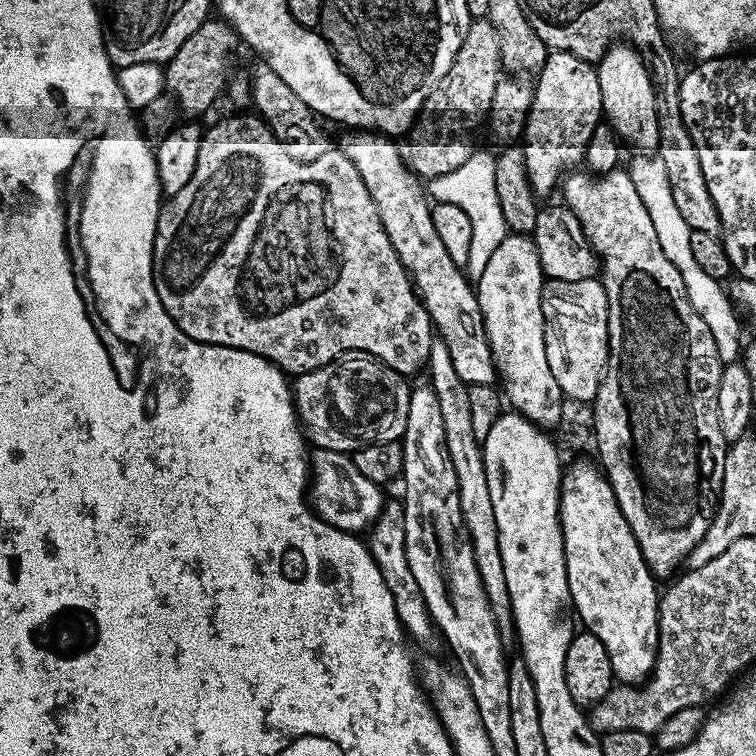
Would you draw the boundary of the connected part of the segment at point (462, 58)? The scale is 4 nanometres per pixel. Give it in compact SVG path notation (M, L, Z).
M487 18L472 20L446 78L428 95L407 133L406 160L417 177L432 181L458 169L472 156L472 135L491 113L494 90L501 78L498 34Z

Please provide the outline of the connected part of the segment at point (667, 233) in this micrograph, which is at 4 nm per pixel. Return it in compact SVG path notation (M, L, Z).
M648 154L637 155L637 160L630 165L632 181L638 186L638 194L646 205L650 219L654 221L654 230L658 234L658 242L662 242L662 254L674 262L678 274L682 274L682 282L686 286L686 294L690 298L690 306L706 322L706 330L710 330L710 338L714 338L714 346L718 346L721 365L731 364L741 355L742 340L740 344L740 320L736 317L737 309L734 307L725 285L719 280L710 278L710 274L699 268L698 261L690 250L690 234L686 218L678 210L674 202L674 194L670 194L670 178L666 178L666 166L658 158Z

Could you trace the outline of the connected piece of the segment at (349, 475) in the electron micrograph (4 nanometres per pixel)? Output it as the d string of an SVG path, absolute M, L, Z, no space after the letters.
M316 448L310 456L310 503L312 511L330 526L343 532L360 534L375 524L386 506L381 485L375 484L358 470L351 455Z

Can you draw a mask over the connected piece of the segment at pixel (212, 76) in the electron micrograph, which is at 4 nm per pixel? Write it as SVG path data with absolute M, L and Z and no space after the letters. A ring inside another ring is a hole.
M209 18L203 20L178 46L178 50L163 65L164 87L167 95L176 102L176 107L185 117L200 118L203 112L208 112L212 108L212 103L225 91L230 79L228 67L232 64L232 55L236 52L236 47L241 47L242 41L232 29L232 25L223 18Z

